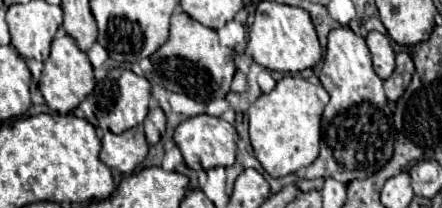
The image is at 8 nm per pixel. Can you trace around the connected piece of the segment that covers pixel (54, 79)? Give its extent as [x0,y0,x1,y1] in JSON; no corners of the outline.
[40,35,96,115]

